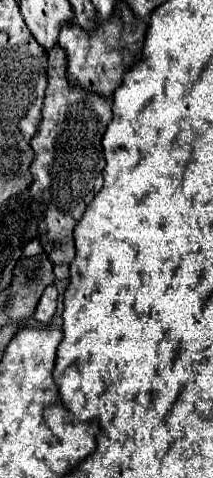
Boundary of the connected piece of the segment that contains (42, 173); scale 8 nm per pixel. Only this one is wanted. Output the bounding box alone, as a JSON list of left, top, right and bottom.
[31,44,113,264]

